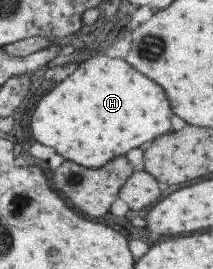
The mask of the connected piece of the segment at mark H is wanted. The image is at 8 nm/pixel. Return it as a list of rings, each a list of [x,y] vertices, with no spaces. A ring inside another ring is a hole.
[[[98,53],[78,64],[76,70],[48,91],[30,117],[30,133],[34,141],[52,147],[64,160],[70,160],[85,168],[99,168],[118,156],[125,156],[134,147],[145,147],[154,138],[168,133],[170,107],[164,91],[149,77],[136,71],[126,60],[109,58]]]

